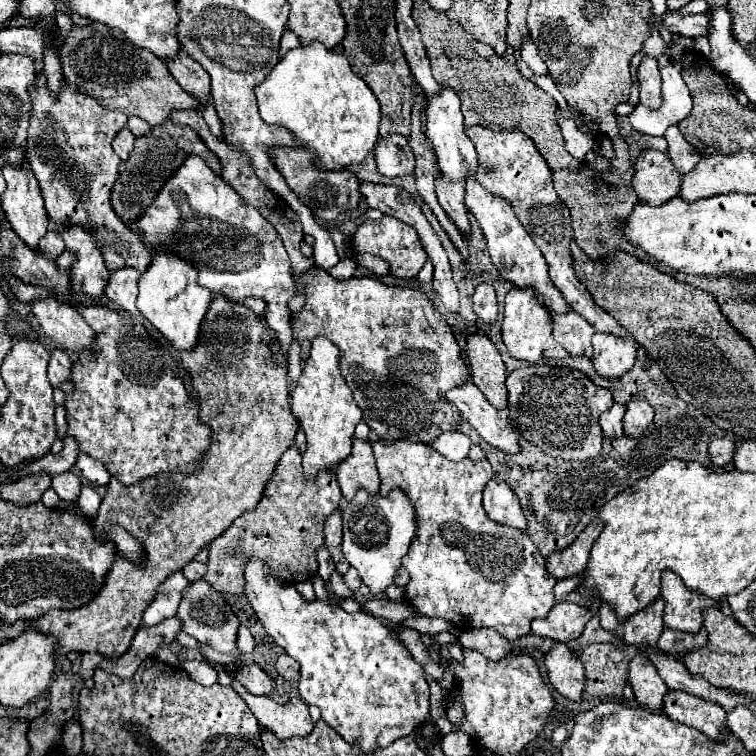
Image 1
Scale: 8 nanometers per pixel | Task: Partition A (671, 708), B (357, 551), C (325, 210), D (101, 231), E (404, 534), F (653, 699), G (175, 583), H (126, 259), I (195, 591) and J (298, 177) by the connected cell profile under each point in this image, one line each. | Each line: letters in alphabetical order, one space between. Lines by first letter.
A
B E
C J
D H
F
G
I

